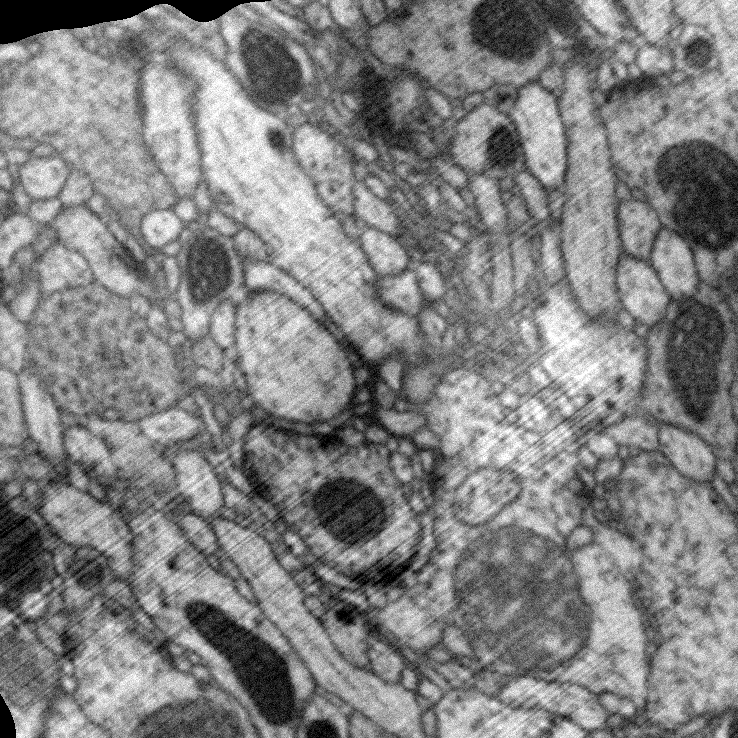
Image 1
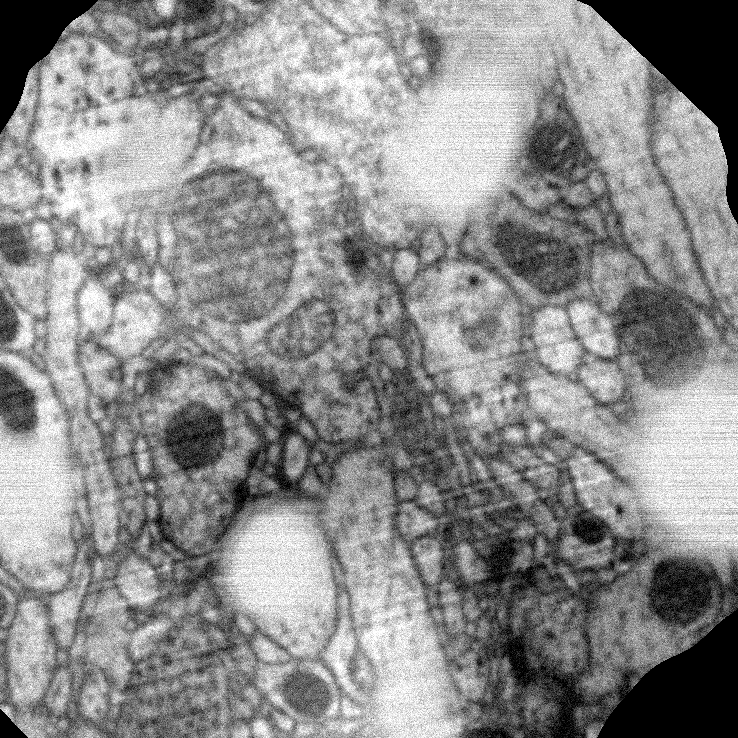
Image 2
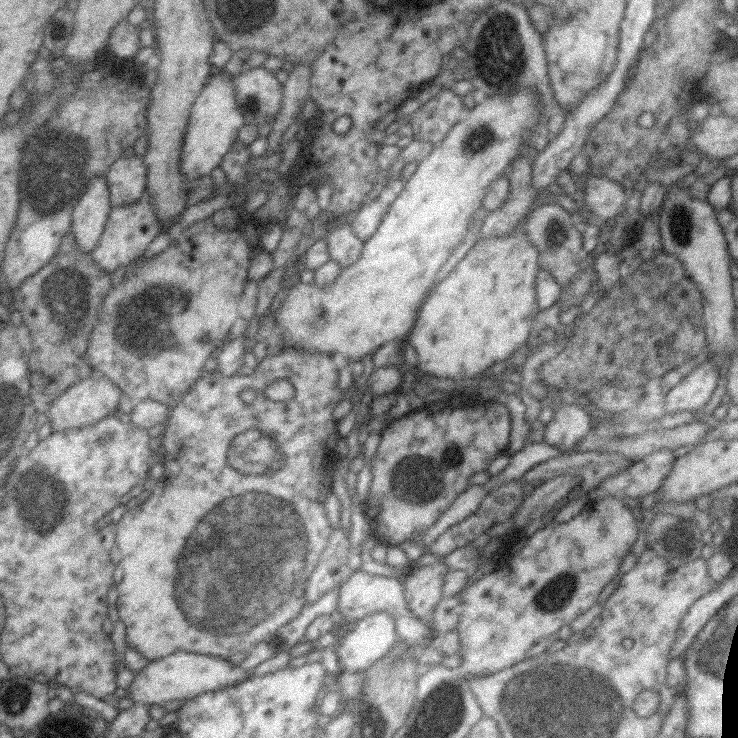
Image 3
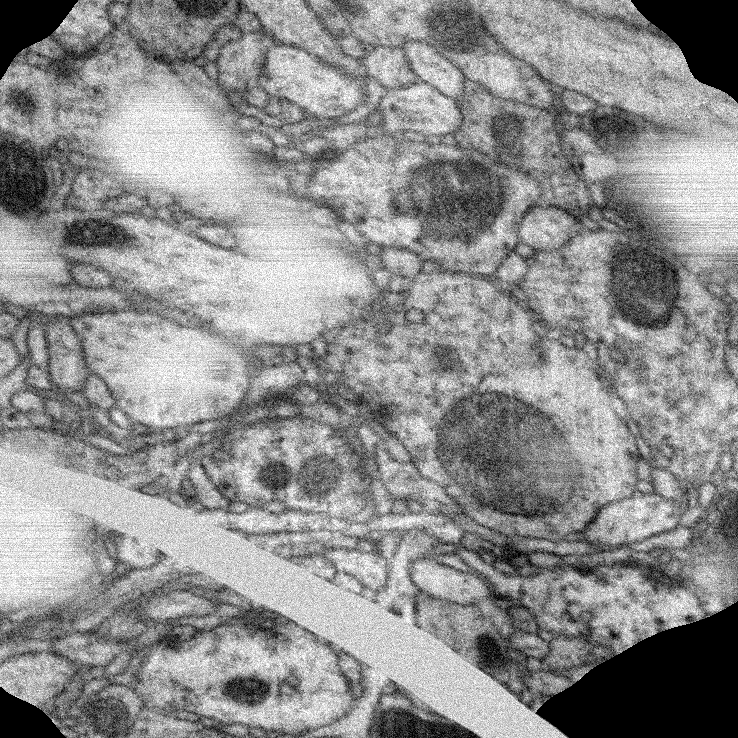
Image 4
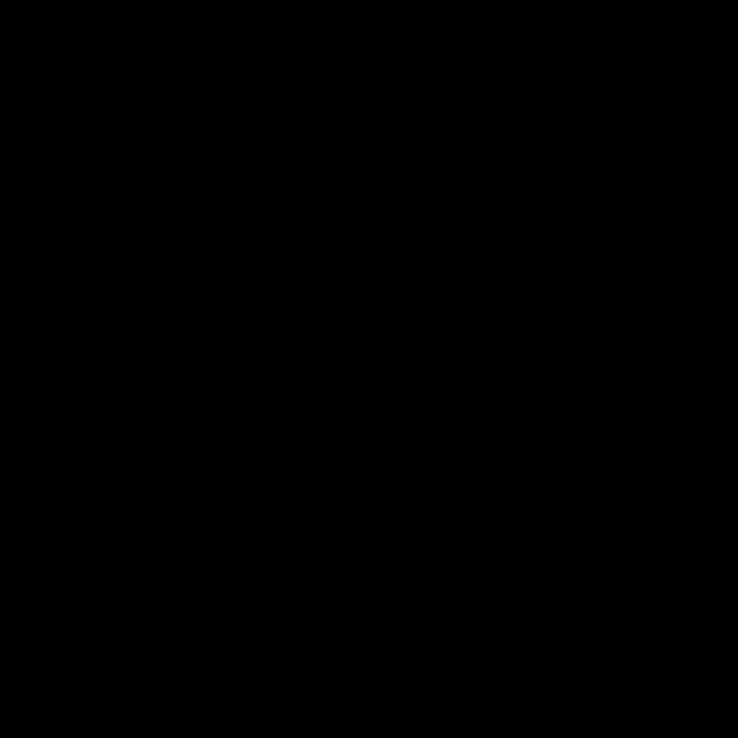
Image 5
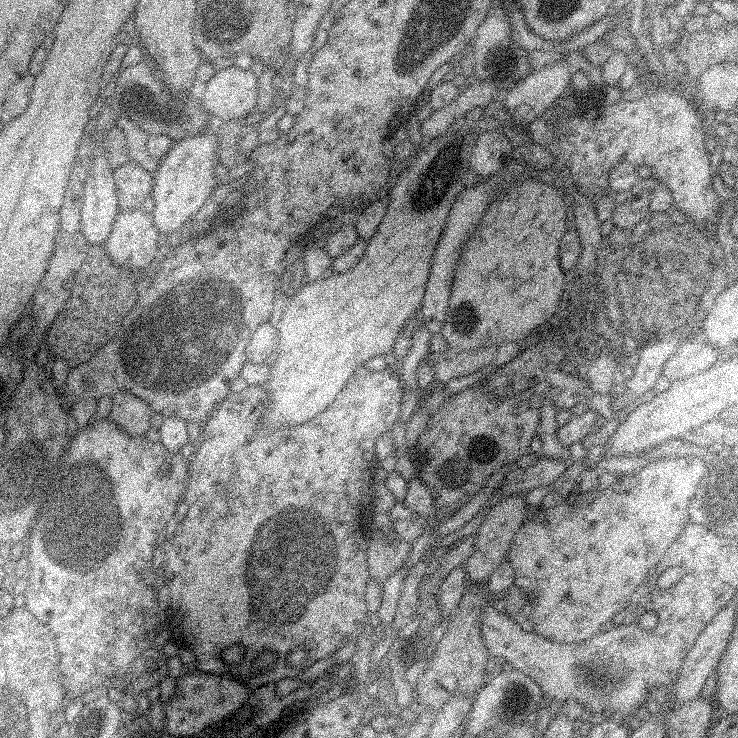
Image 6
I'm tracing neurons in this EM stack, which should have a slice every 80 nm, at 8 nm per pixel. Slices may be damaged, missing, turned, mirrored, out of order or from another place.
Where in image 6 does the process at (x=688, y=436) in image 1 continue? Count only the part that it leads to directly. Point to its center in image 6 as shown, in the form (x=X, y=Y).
(x=132, y=414)

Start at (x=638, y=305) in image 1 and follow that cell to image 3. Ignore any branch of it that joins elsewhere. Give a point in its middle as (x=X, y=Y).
(x=130, y=230)

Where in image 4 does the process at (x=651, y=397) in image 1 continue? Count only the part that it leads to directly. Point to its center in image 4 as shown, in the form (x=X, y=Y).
(x=525, y=138)

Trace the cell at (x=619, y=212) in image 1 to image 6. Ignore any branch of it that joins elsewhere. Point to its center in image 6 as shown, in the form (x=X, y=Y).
(x=133, y=183)

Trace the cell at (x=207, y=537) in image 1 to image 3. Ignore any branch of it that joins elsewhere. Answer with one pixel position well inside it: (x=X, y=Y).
(x=644, y=477)

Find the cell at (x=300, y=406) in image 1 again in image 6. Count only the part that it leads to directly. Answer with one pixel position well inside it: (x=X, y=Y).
(x=509, y=281)

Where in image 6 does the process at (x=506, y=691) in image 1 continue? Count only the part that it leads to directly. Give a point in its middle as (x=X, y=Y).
(x=201, y=701)

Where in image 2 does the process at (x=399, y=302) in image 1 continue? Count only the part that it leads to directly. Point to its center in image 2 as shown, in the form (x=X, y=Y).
(x=412, y=521)

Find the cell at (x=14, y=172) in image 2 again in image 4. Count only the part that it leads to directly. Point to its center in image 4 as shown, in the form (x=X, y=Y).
(x=566, y=652)

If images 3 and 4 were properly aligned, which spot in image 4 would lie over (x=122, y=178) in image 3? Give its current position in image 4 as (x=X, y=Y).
(x=399, y=67)

